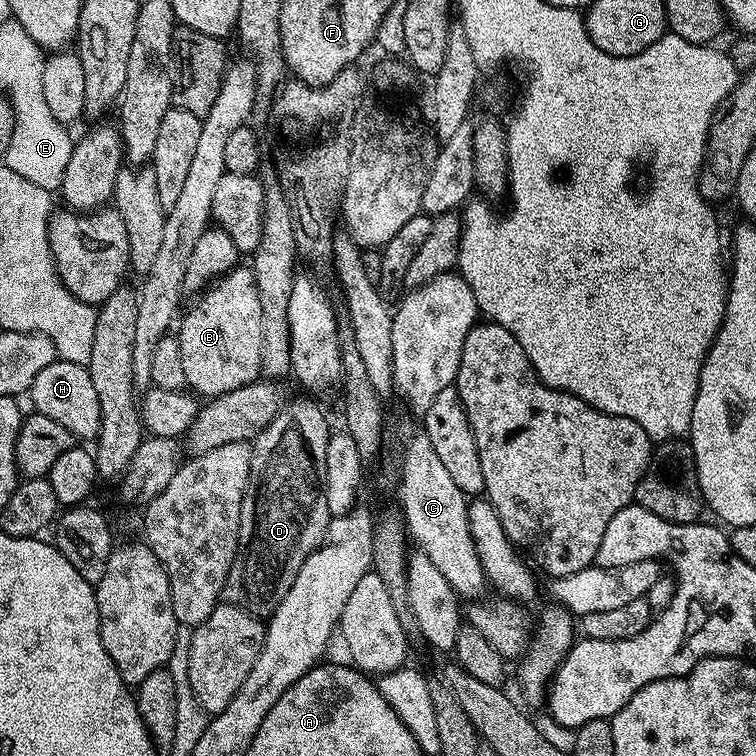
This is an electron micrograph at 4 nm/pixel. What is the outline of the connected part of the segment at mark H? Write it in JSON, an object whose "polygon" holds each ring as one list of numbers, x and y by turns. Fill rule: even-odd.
{"polygon":[[59,358,39,371,30,389,32,404,37,413,46,418,54,418,61,426,66,426,77,441,92,442,100,433,102,410,98,406,98,394,94,382,90,382,90,373,83,364,66,362],[88,440,88,441,84,441]]}

